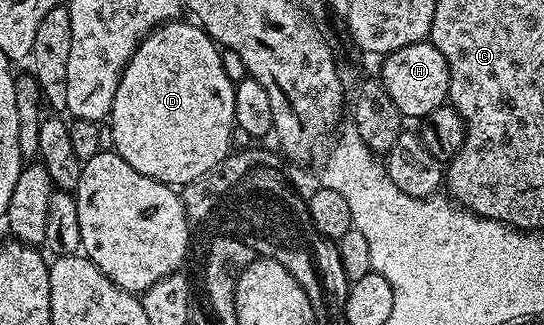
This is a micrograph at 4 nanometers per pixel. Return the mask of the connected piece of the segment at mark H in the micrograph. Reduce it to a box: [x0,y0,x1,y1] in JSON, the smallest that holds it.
[380,41,450,120]

